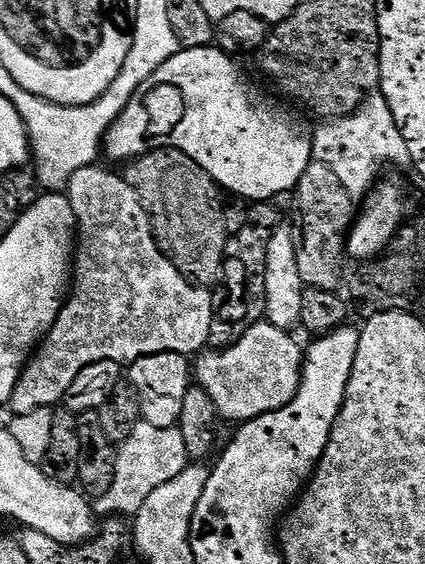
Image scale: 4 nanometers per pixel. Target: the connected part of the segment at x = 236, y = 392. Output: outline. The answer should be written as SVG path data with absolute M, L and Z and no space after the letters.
M259 321L229 348L208 349L193 364L196 383L209 394L218 415L235 424L283 409L297 394L305 352L286 329Z

